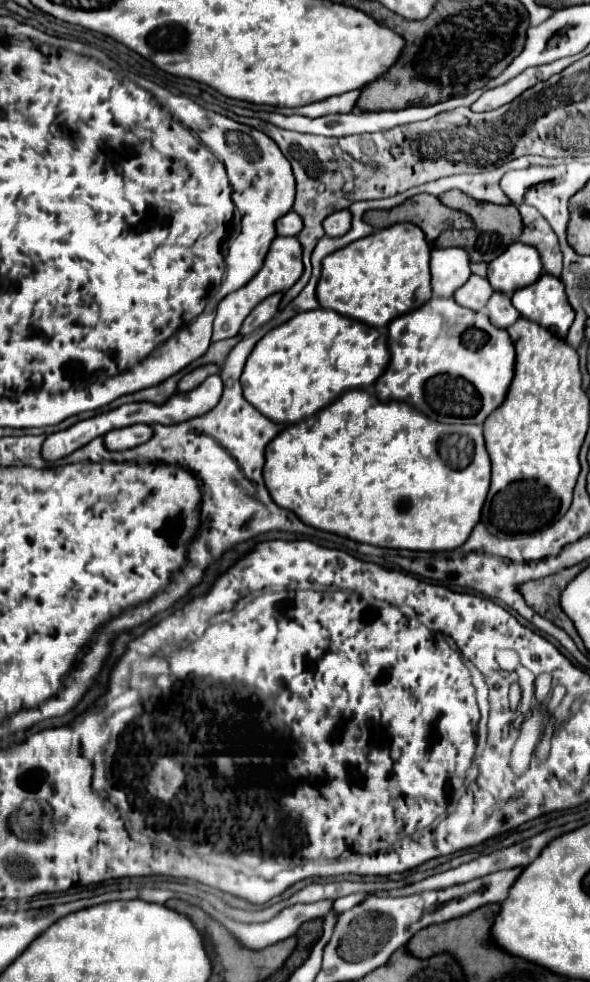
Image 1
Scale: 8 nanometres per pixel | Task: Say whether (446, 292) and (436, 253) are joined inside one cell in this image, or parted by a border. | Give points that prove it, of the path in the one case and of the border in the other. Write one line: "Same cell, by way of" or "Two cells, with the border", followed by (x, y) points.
Same cell, by way of (445, 273)

